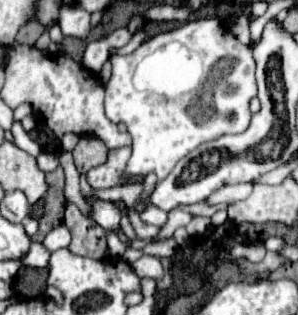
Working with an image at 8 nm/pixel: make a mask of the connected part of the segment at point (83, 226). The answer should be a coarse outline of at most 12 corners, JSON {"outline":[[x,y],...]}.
{"outline":[[74,204],[64,224],[68,250],[78,256],[108,256],[106,232]]}

